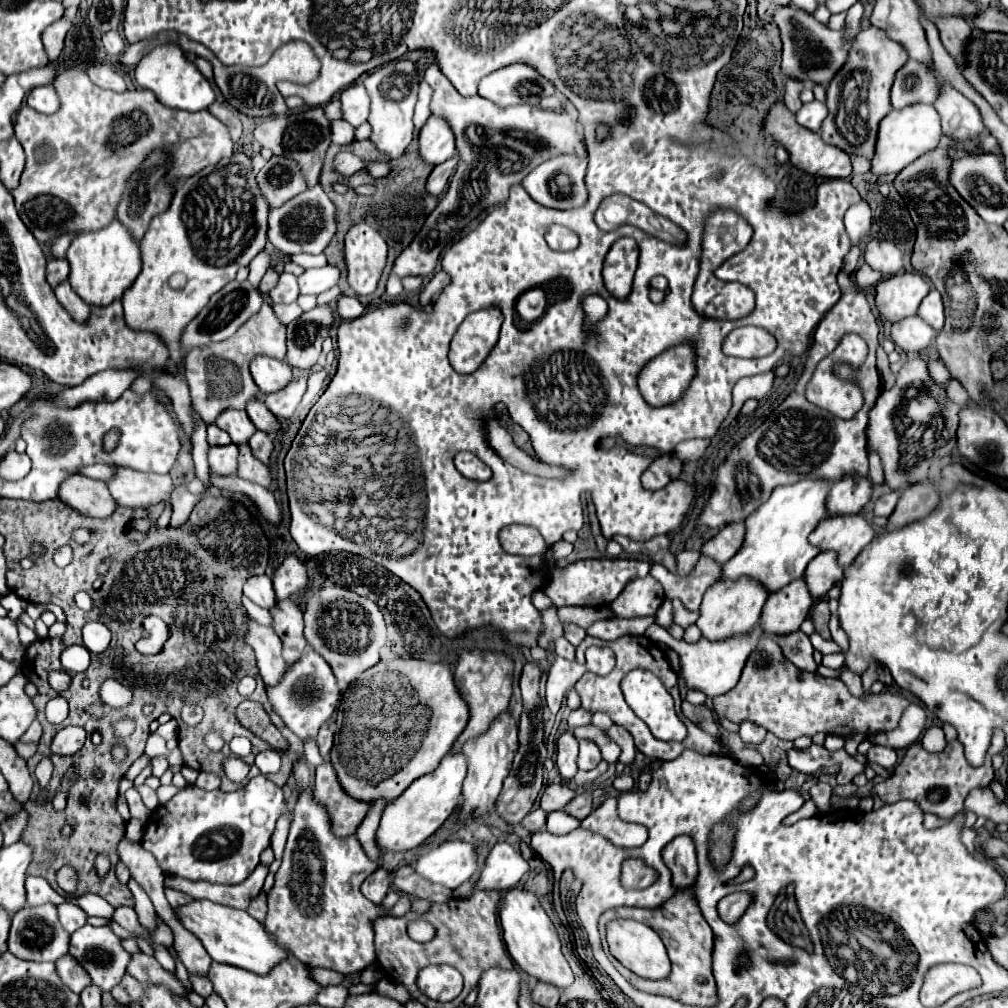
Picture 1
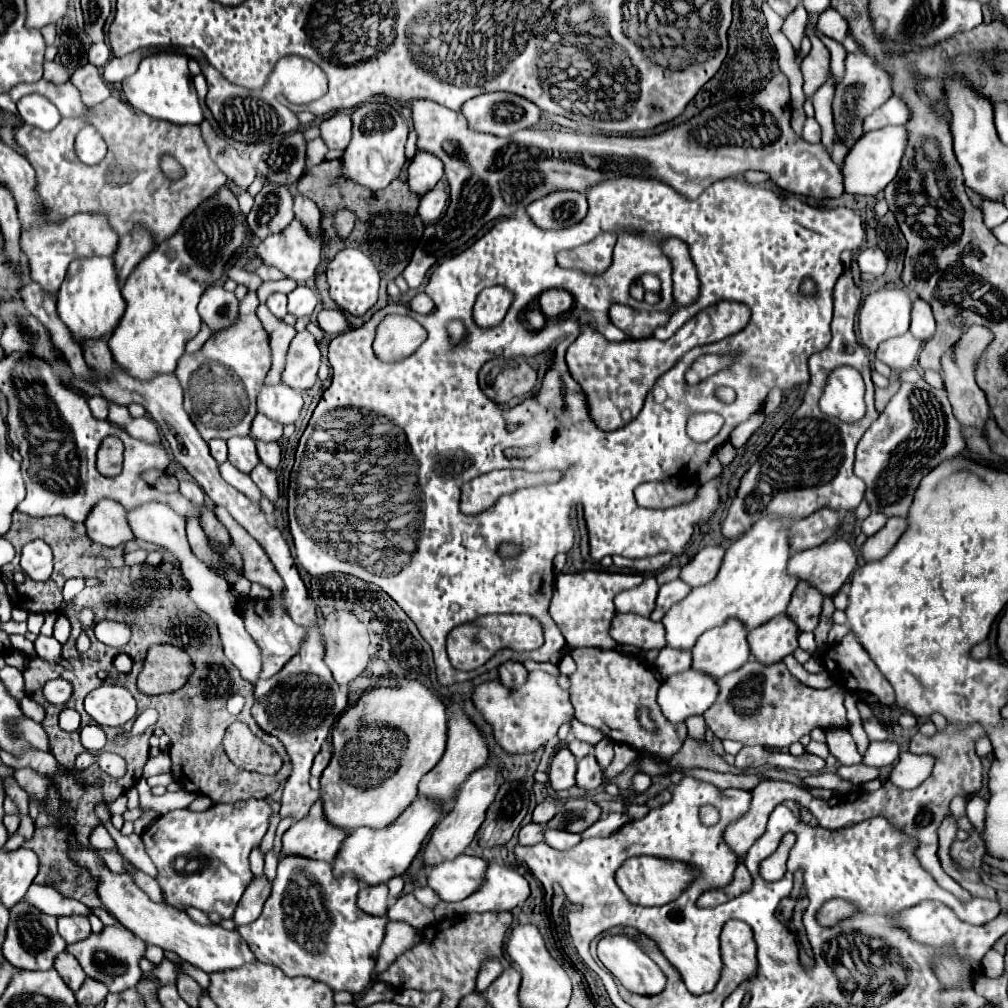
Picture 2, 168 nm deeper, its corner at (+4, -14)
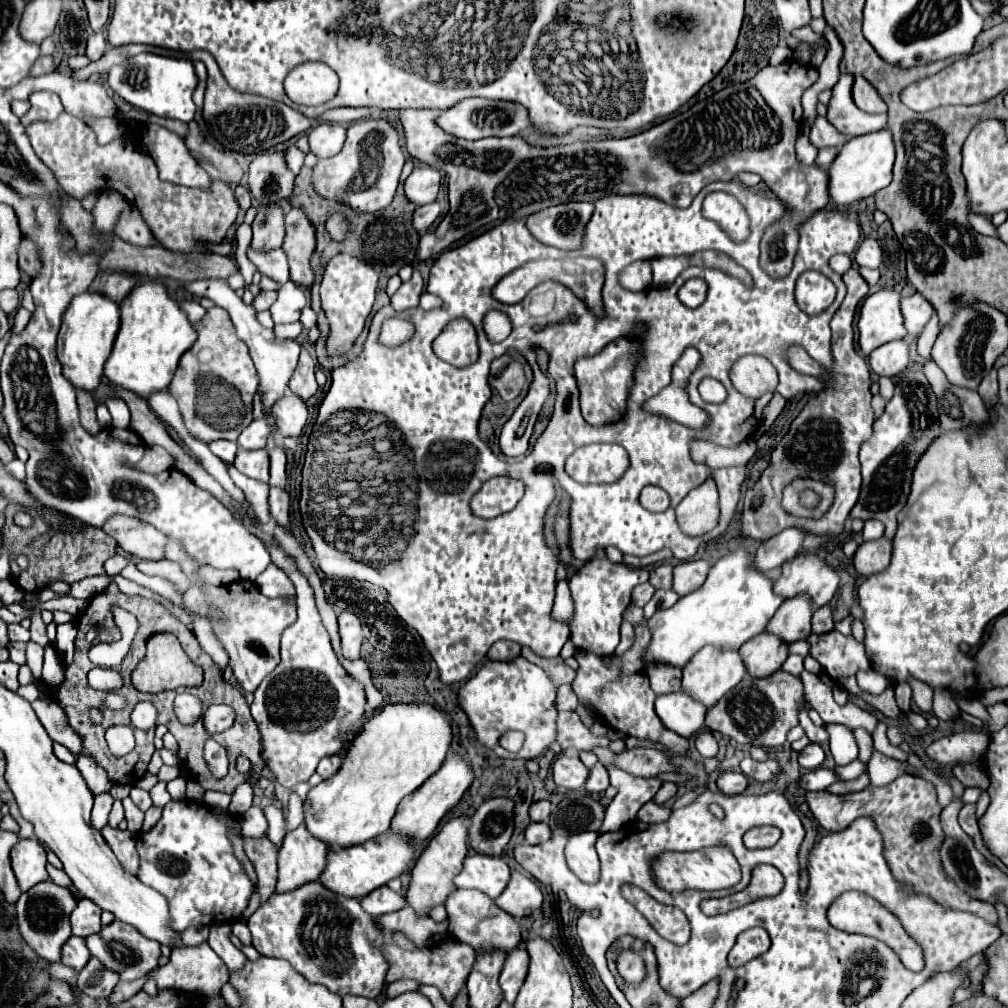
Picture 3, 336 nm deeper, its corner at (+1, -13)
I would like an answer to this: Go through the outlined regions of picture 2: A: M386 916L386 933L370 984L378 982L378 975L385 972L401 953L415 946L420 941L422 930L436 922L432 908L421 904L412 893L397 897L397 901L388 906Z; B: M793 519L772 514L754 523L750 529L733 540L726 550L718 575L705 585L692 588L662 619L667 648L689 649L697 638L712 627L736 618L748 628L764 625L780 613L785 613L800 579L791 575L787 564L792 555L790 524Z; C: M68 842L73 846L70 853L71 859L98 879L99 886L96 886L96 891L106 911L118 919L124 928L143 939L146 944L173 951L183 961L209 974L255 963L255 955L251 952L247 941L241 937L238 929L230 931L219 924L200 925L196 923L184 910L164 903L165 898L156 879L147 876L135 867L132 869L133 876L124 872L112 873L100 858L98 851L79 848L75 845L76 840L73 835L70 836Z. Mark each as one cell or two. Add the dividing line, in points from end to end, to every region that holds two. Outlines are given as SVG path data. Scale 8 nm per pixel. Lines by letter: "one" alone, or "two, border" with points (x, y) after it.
A: two, border (388, 922), (403, 921), (421, 932)
B: one
C: two, border (133, 876), (133, 881), (152, 900), (163, 902)

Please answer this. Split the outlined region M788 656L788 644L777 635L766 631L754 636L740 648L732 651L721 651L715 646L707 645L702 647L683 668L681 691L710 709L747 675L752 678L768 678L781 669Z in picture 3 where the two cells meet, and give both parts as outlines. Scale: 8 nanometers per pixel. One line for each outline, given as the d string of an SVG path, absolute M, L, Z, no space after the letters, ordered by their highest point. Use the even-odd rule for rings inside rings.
M766 631L754 636L737 648L748 676L768 678L781 669L789 656L788 644Z
M707 645L702 647L690 659L688 665L683 668L681 691L686 695L690 695L690 698L693 700L697 700L702 705L707 706L707 709L710 709L746 676L746 668L744 667L744 663L742 663L741 654L738 653L737 649L721 651L715 648L715 646Z

